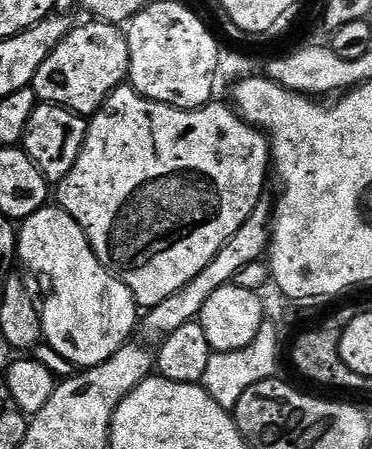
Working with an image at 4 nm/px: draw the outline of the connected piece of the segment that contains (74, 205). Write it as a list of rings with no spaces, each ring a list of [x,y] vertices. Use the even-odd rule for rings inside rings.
[[[122,85],[114,89],[105,98],[105,103],[96,115],[88,120],[88,124],[83,149],[71,173],[67,173],[62,183],[56,184],[56,202],[81,226],[95,257],[99,257],[99,261],[105,268],[125,282],[127,289],[131,289],[138,308],[154,307],[159,305],[159,301],[167,301],[171,293],[183,289],[183,285],[187,285],[187,281],[191,281],[195,273],[203,273],[203,269],[207,269],[215,253],[219,253],[219,249],[223,249],[223,245],[227,245],[227,241],[235,237],[239,225],[243,225],[243,221],[251,217],[255,205],[266,194],[265,178],[271,175],[270,140],[252,123],[245,122],[232,106],[224,107],[220,101],[214,101],[208,107],[200,107],[198,111],[184,111],[178,107],[163,105],[159,101],[151,101],[143,97],[132,85]]]

